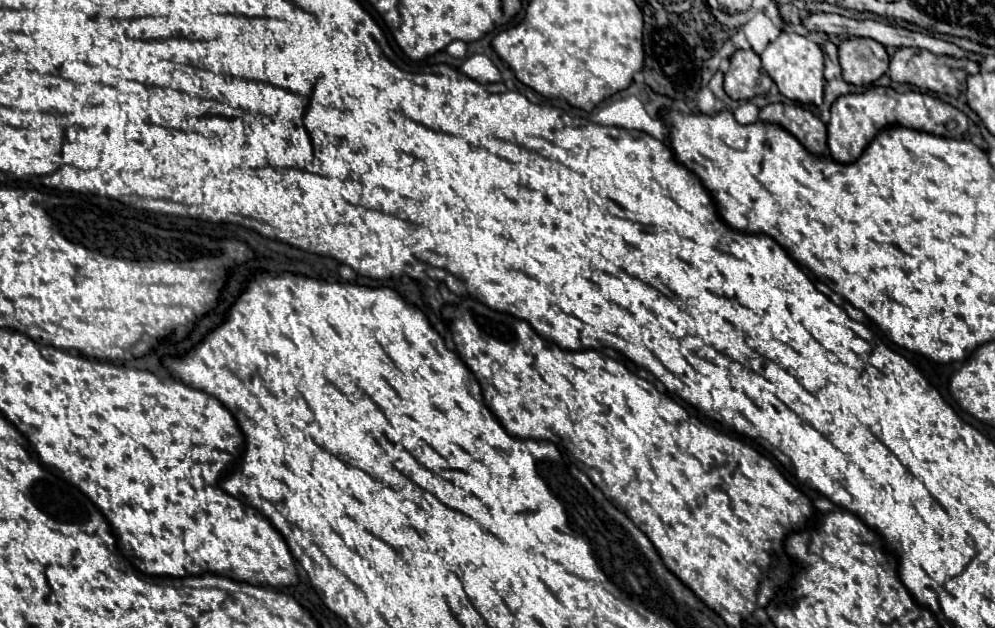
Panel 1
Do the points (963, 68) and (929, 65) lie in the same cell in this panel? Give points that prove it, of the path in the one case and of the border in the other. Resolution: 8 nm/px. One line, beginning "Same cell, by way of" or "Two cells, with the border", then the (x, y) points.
Same cell, by way of (947, 62)

